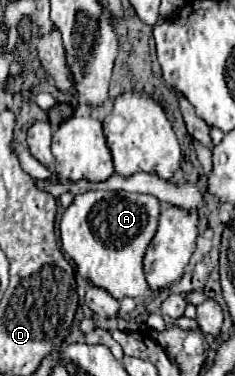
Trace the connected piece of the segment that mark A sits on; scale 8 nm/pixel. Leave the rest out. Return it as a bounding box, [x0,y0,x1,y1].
[60,191,160,299]

